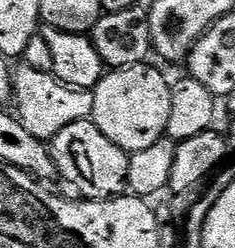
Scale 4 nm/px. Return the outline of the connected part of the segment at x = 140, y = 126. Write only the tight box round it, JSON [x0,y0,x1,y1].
[92,63,172,154]

